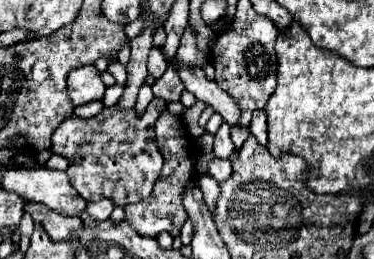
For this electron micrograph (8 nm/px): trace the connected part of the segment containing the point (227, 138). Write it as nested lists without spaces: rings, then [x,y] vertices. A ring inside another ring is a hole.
[[[223,123],[221,127],[219,127],[219,131],[217,131],[217,135],[215,135],[215,143],[213,143],[213,151],[217,153],[217,157],[221,157],[221,159],[229,159],[231,157],[231,153],[233,153],[233,141],[231,141],[231,135],[229,135],[229,131],[231,131],[231,125],[227,125],[227,123]]]

